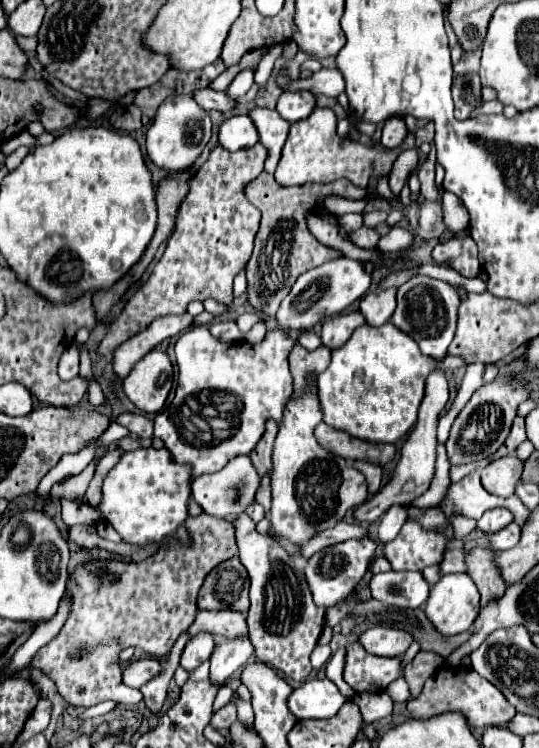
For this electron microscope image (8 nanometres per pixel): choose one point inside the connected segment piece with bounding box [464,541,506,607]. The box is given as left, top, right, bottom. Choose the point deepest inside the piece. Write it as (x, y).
(484, 572)

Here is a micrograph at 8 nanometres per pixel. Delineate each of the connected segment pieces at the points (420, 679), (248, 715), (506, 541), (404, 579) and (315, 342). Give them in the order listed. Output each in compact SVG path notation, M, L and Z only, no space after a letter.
M420 651L412 663L410 663L410 669L404 669L404 679L406 683L410 685L410 695L412 697L418 697L422 693L422 687L424 687L424 681L434 675L434 671L442 665L442 657L440 655L434 655L430 651Z
M236 699L236 707L238 707L238 723L242 723L246 729L252 727L254 723L254 713L252 713L252 705L248 701Z
M510 523L506 525L502 531L490 535L490 547L494 551L504 551L504 549L512 549L518 541L520 541L520 525Z
M388 571L370 579L372 597L384 605L400 609L418 609L426 603L430 585L418 571Z
M310 329L310 331L300 331L300 335L298 335L298 343L302 345L302 347L306 347L308 351L314 351L314 349L318 349L320 345L322 345L322 341L320 341L320 337Z

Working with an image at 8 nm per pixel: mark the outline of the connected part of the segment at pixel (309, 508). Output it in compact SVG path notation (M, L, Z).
M314 387L314 391L310 391L310 393L302 391L302 395L292 395L288 399L288 403L284 407L284 417L280 421L280 431L276 435L274 453L272 453L274 469L272 469L270 535L280 535L296 545L302 545L316 533L322 533L324 529L334 527L334 523L338 523L346 515L346 511L362 505L368 497L364 475L360 471L356 471L346 459L336 457L330 451L326 451L324 447L320 447L320 443L314 437L314 427L322 421L322 407L320 407L320 399L318 399L316 391L318 389Z

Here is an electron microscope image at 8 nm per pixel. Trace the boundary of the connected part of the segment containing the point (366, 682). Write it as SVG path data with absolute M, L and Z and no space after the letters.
M358 641L348 645L344 681L358 693L384 691L400 677L400 659L382 659L366 653Z

